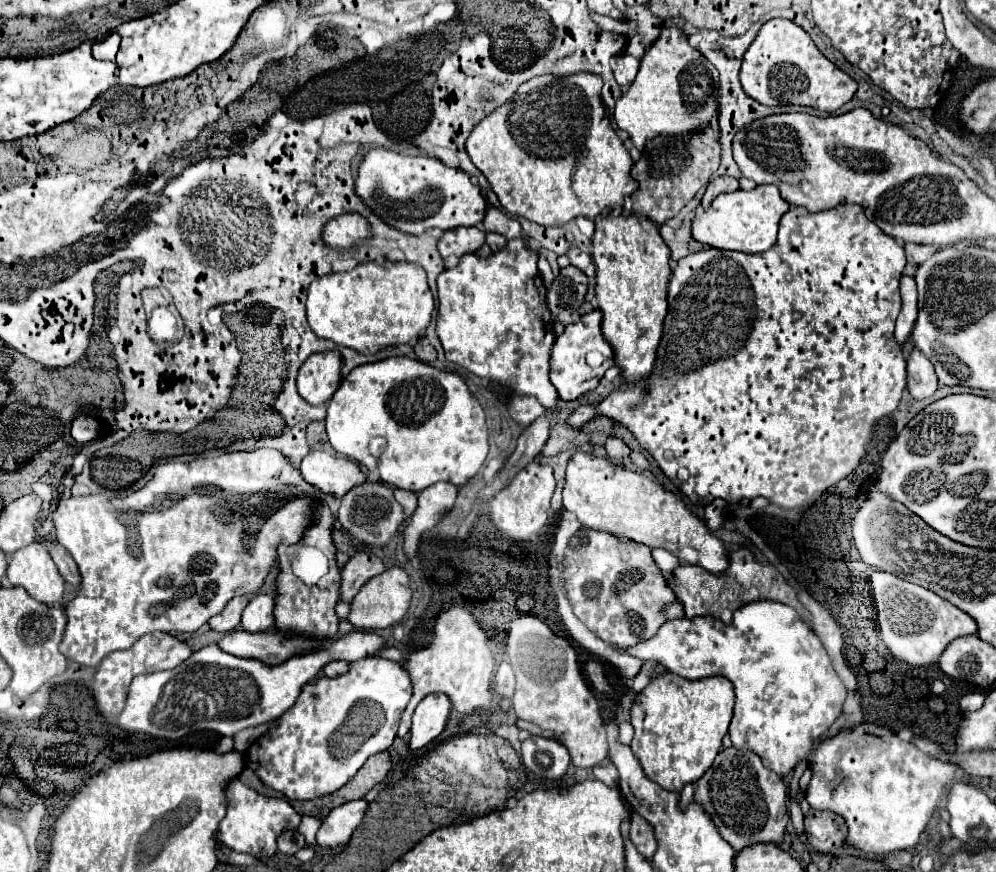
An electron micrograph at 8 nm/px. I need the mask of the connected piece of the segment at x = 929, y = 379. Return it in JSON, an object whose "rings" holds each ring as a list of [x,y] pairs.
{"rings":[[[913,350],[913,354],[909,356],[907,374],[907,388],[915,400],[933,396],[933,392],[937,390],[937,376],[933,364],[919,350]]]}

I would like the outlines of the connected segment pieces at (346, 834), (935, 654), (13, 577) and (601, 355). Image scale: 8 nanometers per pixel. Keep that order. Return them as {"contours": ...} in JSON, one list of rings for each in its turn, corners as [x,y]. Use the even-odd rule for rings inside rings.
{"contours":[[[[367,800],[345,802],[329,812],[317,832],[317,844],[325,848],[343,848],[351,840],[351,834],[361,824],[365,812],[369,808]]],[[[871,568],[871,592],[875,592],[875,636],[881,638],[897,660],[907,664],[937,664],[943,650],[955,638],[977,632],[977,624],[969,614],[889,572]]],[[[33,542],[11,554],[7,580],[11,586],[23,586],[31,598],[47,606],[63,602],[65,580],[41,542]]],[[[593,310],[589,314],[583,314],[579,322],[567,326],[565,332],[555,338],[555,344],[551,348],[551,382],[557,388],[561,400],[575,400],[581,394],[595,390],[605,370],[613,364],[613,350],[601,334],[601,310]],[[591,354],[597,356],[595,364],[591,362]]]]}

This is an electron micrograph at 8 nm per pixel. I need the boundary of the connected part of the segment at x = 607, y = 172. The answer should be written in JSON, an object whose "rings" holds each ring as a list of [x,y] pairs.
{"rings":[[[573,74],[573,76],[563,76],[563,78],[555,78],[555,76],[537,76],[525,84],[519,86],[519,90],[515,92],[515,96],[511,100],[507,100],[503,106],[499,106],[495,112],[491,112],[483,122],[479,122],[473,132],[467,138],[467,154],[471,156],[471,162],[483,172],[483,176],[489,180],[493,192],[497,194],[501,206],[517,216],[523,216],[531,222],[537,222],[541,226],[561,226],[567,224],[569,220],[577,218],[577,216],[585,216],[589,220],[595,220],[597,216],[601,216],[605,210],[611,208],[621,208],[625,196],[631,196],[639,184],[635,184],[635,180],[631,178],[631,168],[633,168],[633,158],[631,154],[625,150],[623,142],[617,138],[615,130],[609,124],[609,118],[605,114],[605,106],[601,102],[601,78],[595,74]]]}

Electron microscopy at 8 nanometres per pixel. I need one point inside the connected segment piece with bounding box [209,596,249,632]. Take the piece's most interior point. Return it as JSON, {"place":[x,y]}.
{"place":[229,619]}

